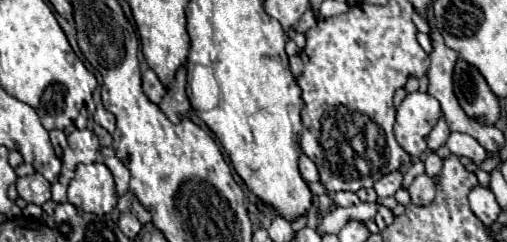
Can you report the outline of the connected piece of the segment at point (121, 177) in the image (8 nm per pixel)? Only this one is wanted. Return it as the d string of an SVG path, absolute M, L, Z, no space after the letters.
M102 147L102 157L104 157L104 165L112 171L114 181L116 181L116 193L118 195L126 195L128 193L128 185L130 185L130 171L124 167L124 163L114 155L114 149Z

